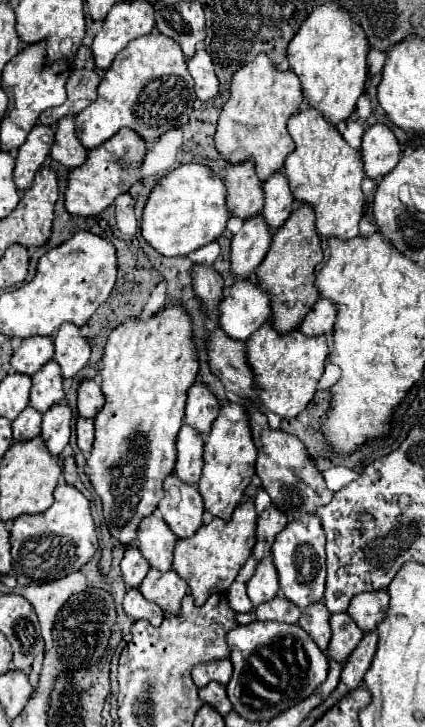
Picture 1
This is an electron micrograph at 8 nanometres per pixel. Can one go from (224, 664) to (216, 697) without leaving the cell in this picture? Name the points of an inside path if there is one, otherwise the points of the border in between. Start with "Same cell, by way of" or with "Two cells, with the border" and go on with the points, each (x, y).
Two cells, with the border (199, 688), (205, 687), (208, 683), (211, 683), (212, 681), (217, 681), (218, 683), (222, 683), (222, 685), (226, 686)

